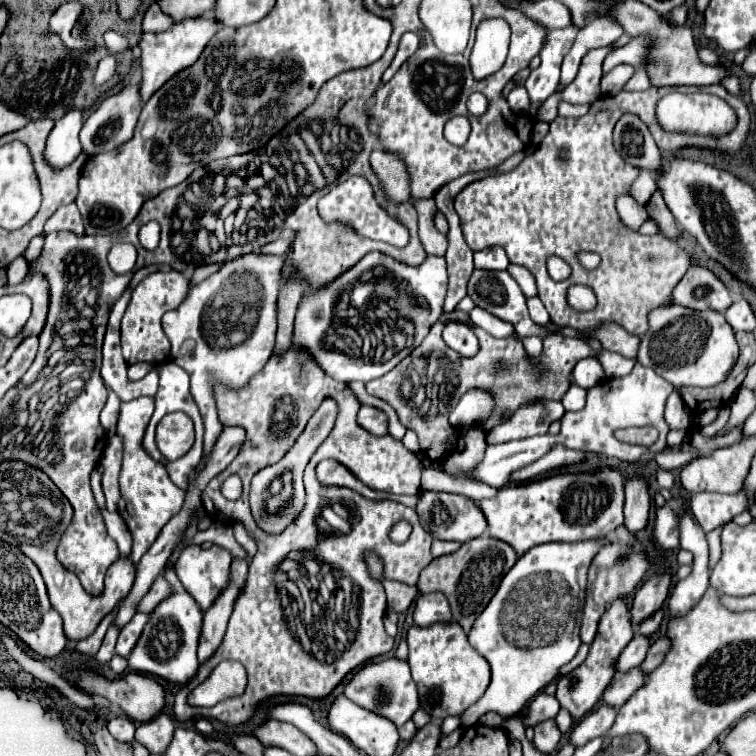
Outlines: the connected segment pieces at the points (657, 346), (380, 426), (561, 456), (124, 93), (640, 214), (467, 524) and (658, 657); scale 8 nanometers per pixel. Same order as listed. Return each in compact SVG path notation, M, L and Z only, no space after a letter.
M659 306L649 316L649 330L641 338L637 360L643 366L653 368L659 376L671 382L675 388L681 386L699 386L709 388L723 382L735 360L739 348L733 336L733 328L727 320L715 310L687 310L683 306Z
M363 406L357 414L357 424L375 436L387 434L387 416L371 406Z
M557 444L543 458L539 458L539 460L527 464L525 468L519 468L517 472L513 472L511 482L527 482L527 480L533 480L545 472L551 472L551 470L557 470L563 466L571 466L571 464L579 464L583 460L585 460L585 452L569 450L561 444Z
M127 86L119 94L103 100L99 104L99 108L85 120L85 124L81 128L83 152L87 152L87 156L95 156L95 154L111 152L111 150L119 148L121 144L125 144L127 140L131 140L139 112L141 112L141 106L143 106L143 102L139 96L139 86Z
M621 194L617 196L617 212L623 220L623 224L627 224L631 230L637 230L645 220L647 220L647 212L643 206L639 206L629 194Z
M425 492L419 498L417 504L417 514L421 520L421 526L431 532L431 536L435 540L453 540L453 542L469 542L473 538L479 538L487 532L487 522L483 520L483 514L479 512L479 508L475 508L475 502L465 498L465 496L457 496L457 494L429 494Z
M663 636L655 644L651 644L645 660L639 664L639 670L643 670L643 674L651 674L663 662L667 650L669 650L669 640Z

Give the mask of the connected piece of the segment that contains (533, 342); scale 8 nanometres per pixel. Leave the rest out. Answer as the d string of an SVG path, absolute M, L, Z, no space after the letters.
M515 332L511 336L513 338L519 338L531 356L538 357L541 354L541 338L535 338L535 336L533 338L523 338L523 336L515 334Z

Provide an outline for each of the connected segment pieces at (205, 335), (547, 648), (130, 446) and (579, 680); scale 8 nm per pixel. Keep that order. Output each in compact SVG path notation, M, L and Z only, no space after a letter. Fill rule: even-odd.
M249 252L245 256L239 256L235 260L229 260L221 264L217 272L211 274L211 286L195 286L183 300L183 304L163 316L163 330L171 342L171 360L181 366L191 376L191 396L195 404L199 406L199 412L205 422L205 454L203 460L207 460L207 452L211 452L211 444L215 442L215 436L223 430L223 424L217 418L217 408L213 400L213 384L215 380L223 382L229 388L241 388L241 384L247 384L251 376L259 374L263 366L267 364L269 356L273 354L275 346L275 332L277 332L277 290L283 270L283 256L271 256L263 252ZM193 338L197 342L193 356L179 356L181 344Z
M605 536L599 540L585 540L585 542L547 542L531 548L523 558L517 560L517 564L507 572L503 578L499 590L487 604L485 612L477 616L469 640L471 646L483 654L483 658L491 666L491 684L485 690L485 694L471 706L467 712L461 714L461 726L467 728L471 724L477 724L479 718L487 712L497 712L503 718L509 718L517 714L537 692L541 692L559 672L563 664L567 664L581 644L579 640L579 620L581 620L581 608L585 600L585 588L587 588L587 570L599 548L611 544L613 538Z
M137 398L133 402L123 402L121 404L121 414L119 414L119 424L117 424L117 434L123 438L123 460L121 472L119 472L119 490L121 490L121 500L117 504L121 518L125 520L131 536L133 536L133 552L131 560L139 564L141 556L151 548L155 542L155 536L159 536L163 524L179 512L183 506L183 490L171 484L171 478L159 462L153 458L143 448L143 436L145 428L151 420L153 414L153 398Z
M619 596L611 604L605 606L605 612L599 620L599 630L595 640L591 642L589 654L581 666L577 666L571 674L557 680L557 700L563 708L567 708L573 716L573 720L583 718L587 712L593 710L593 706L599 702L603 690L607 688L607 682L611 682L611 676L615 674L615 658L619 656L619 650L623 650L629 640L633 638L633 624L631 614L625 604L625 598Z

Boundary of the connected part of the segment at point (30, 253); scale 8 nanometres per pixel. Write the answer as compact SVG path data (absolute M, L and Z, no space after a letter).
M39 235L31 240L27 250L24 253L24 256L26 260L29 262L29 264L40 256L43 245L44 245L43 235Z

